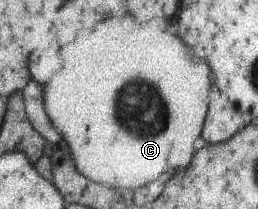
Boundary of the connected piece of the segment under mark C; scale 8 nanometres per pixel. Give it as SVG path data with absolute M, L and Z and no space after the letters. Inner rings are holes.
M134 17L100 21L100 25L94 25L92 29L82 29L80 37L76 37L74 43L64 45L60 49L60 57L62 57L62 71L56 77L52 77L52 81L48 81L48 85L42 85L44 109L48 113L52 126L62 133L63 145L75 159L80 173L96 183L116 187L121 193L126 189L130 189L133 193L138 187L148 185L162 175L170 175L176 169L186 169L190 165L190 159L194 155L194 142L201 137L204 117L206 117L206 109L208 109L206 97L209 97L212 88L212 68L204 61L194 61L190 57L190 49L184 43L180 43L180 37L172 35L168 31L166 19L148 19L146 23L138 23Z

